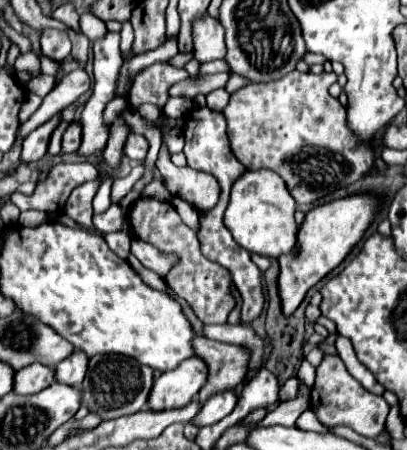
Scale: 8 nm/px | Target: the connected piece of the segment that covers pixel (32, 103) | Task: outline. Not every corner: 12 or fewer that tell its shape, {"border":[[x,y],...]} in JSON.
{"border":[[30,93],[20,109],[20,123],[28,121],[42,99]]}

